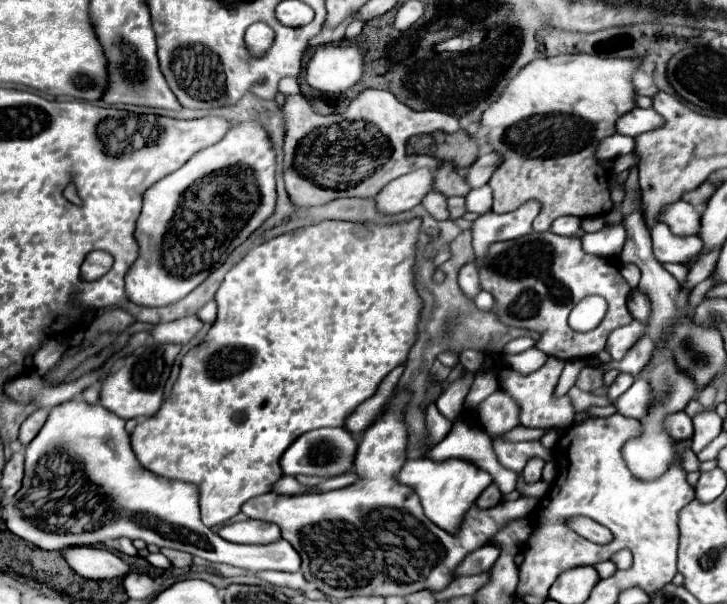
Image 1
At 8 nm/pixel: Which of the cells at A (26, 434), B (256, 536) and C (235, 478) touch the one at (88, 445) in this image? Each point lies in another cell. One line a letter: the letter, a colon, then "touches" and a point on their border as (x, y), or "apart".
A: touches (40, 429)
B: touches (244, 543)
C: touches (171, 479)

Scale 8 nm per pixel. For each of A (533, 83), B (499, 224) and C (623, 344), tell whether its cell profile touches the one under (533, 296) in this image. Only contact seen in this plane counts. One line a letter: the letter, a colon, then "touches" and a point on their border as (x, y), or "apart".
A: touches (540, 231)
B: touches (509, 239)
C: touches (615, 329)

